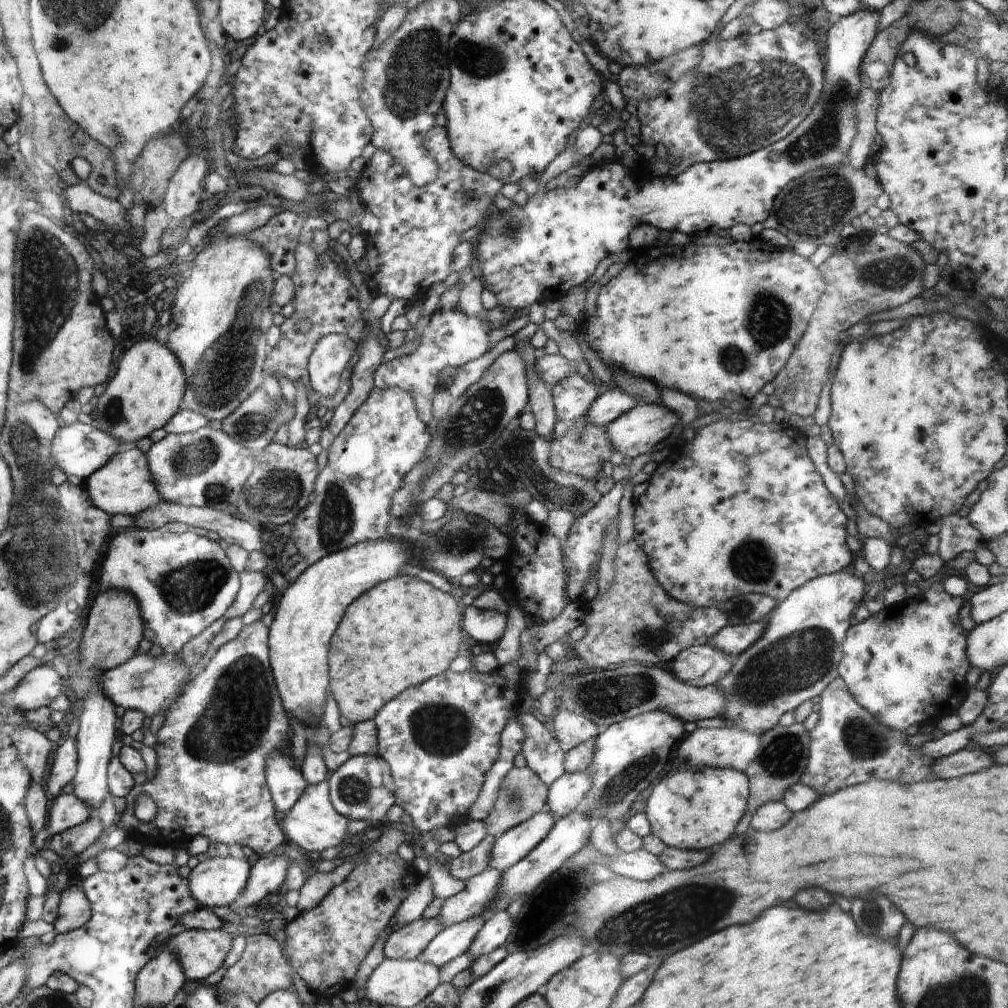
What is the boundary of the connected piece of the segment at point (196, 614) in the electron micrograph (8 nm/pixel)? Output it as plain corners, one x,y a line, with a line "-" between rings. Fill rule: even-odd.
134,526
116,530
109,538
100,562
102,590
120,588
132,593
142,609
146,625
145,640
150,641
160,653
178,655
190,638
198,636
212,622
225,616
231,604
235,602
236,592
241,590
237,569
218,543
192,531
173,533
164,528
139,529

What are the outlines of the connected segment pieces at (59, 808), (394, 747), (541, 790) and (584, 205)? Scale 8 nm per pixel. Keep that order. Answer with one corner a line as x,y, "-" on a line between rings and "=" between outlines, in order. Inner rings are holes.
60,793
49,811
45,835
50,837
86,822
94,814
94,809
74,793
=
450,669
445,670
442,674
433,676
430,680
420,684
420,686
414,686
414,688
408,688
401,692
396,698
389,700
380,710
377,715
373,718
377,726
377,752
390,767
392,778
395,780
396,785
396,802
398,806
401,806
404,812
410,815
412,818
413,825
410,829
418,830
420,834
426,832
432,832
435,829
446,824
446,827
454,827
452,822
460,816
466,816
466,813
470,810
472,803
476,800
479,795
480,789
484,784
484,779
490,767
494,764
497,754
499,753
499,746
501,743
501,732
507,725
507,722
514,716
518,716
522,706
522,698
526,696
526,687
513,686
510,688
508,679
500,673
500,670
492,671
489,673
477,673
476,671
466,671
463,673
455,673
=
516,767
508,771
508,774
500,781
496,800
488,816
484,817
484,824
488,835
499,837
512,827
522,824
531,816
536,816
546,806
549,787
540,780
540,777
528,767
=
864,7
841,17
828,30
828,39
821,46
825,79
819,101
784,140
736,160
697,162
674,179
662,176
648,181
648,178
644,178
644,184
642,178
636,178
633,167
628,168
614,157
610,161
597,162
573,186
555,187
544,191
540,196
534,194
522,206
513,202
506,210
493,209
480,227
480,233
474,242
484,288
496,296
498,304
503,308
521,313
527,311
534,302
559,300
570,288
594,279
594,271
602,259
610,254
618,254
625,248
631,249
629,236
639,225
655,224
661,230
678,230
690,236
702,236
720,228
728,230
736,224
752,226
756,222
764,222
774,206
774,198
770,196
776,196
794,178
800,178
812,168
840,166
846,161
848,149
856,134
854,105
864,86
860,80
862,59
879,31
879,16
879,11

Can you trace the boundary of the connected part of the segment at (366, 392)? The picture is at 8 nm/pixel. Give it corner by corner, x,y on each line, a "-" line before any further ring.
370,323
365,333
365,340
361,343
361,356
357,362
354,362
350,391
345,400
334,409
334,416
327,426
334,436
343,431
346,423
373,391
373,376
384,351
384,347
376,340

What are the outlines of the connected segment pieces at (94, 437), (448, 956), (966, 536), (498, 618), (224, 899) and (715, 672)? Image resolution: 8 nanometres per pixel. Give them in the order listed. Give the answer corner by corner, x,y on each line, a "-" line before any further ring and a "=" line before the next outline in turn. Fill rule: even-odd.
76,421
71,425
65,424
58,431
52,443
52,458
56,461
56,466
67,475
74,474
85,480
103,467
112,458
112,455
122,449
122,443
116,437
94,425
90,426
=
478,916
442,929
423,950
422,960
443,967
466,953
484,920
483,916
=
952,513
942,518
942,526
938,534
937,551
942,562
956,558
964,550
974,551
985,542
978,530
972,526
968,517
=
474,605
462,607
461,627
466,638
479,644
494,644
505,632
506,613
494,609
481,609
=
232,856
208,857
187,877
191,895
198,905
227,913
229,904
234,903
247,886
248,872
248,863
=
710,644
685,648
670,664
672,674
693,687
715,685
731,667
732,656

